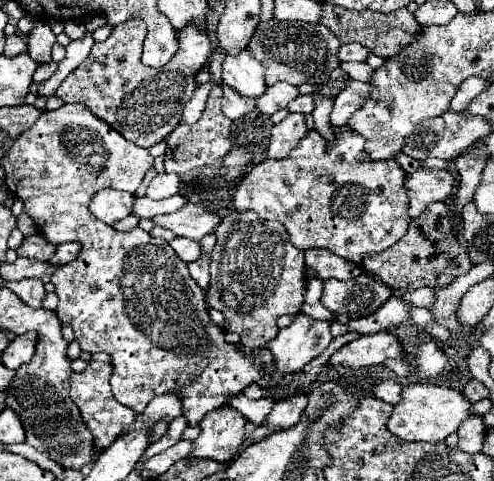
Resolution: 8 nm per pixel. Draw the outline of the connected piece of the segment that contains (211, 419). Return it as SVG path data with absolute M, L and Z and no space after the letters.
M215 408L201 420L201 434L193 442L191 458L211 458L217 462L227 462L237 456L243 440L247 418L231 408Z

